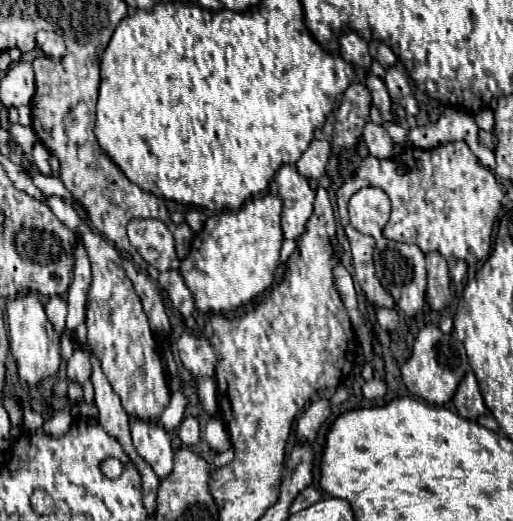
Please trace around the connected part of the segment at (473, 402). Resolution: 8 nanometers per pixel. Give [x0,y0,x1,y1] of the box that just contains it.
[452,370,486,420]

